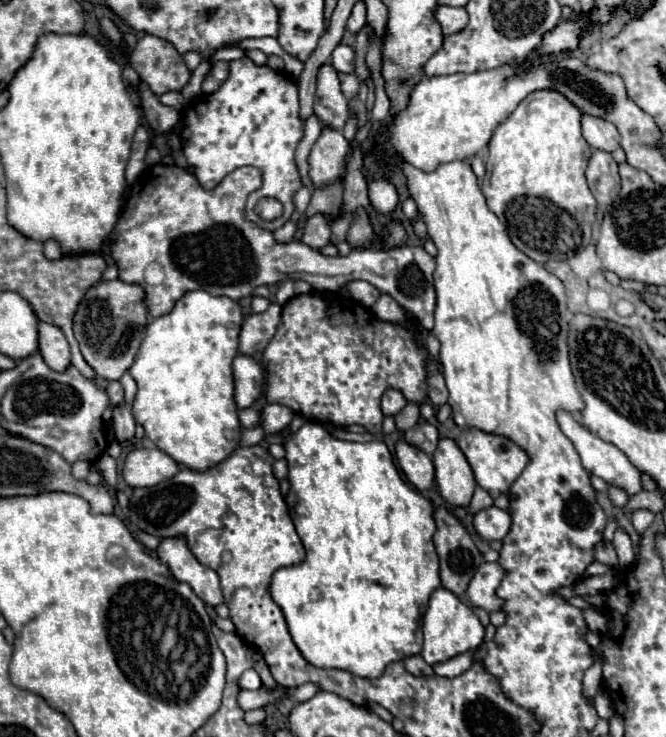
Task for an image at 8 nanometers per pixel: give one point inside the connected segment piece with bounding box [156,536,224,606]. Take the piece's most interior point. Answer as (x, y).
(174, 552)

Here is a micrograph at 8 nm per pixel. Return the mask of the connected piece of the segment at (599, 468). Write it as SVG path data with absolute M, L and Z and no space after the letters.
M558 412L558 424L560 424L562 432L566 434L566 438L570 438L570 442L574 444L574 448L576 448L580 460L582 460L582 466L586 468L586 472L588 472L590 476L600 476L600 478L604 478L604 480L610 482L612 486L620 486L620 488L610 488L610 490L608 490L610 500L612 500L612 504L614 504L616 508L622 508L622 506L626 504L628 496L632 496L634 492L640 492L640 490L642 490L638 468L624 456L624 452L620 452L618 448L614 448L614 444L610 444L610 442L606 442L606 440L602 440L602 438L590 434L590 432L588 432L582 424L578 424L578 422L574 420L574 416L568 414L568 412Z

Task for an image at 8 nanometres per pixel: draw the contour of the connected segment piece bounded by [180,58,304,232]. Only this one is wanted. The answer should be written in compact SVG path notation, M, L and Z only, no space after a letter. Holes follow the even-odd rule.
M240 58L228 62L228 78L220 84L220 88L212 94L204 94L198 100L194 100L190 106L184 106L182 110L184 128L180 128L180 140L184 148L184 156L188 164L196 168L196 178L204 188L214 188L226 174L240 166L254 166L262 172L262 188L252 192L246 202L246 218L260 228L276 230L284 222L290 220L294 212L294 194L302 188L302 180L298 176L298 168L294 162L294 152L298 142L304 136L304 120L300 116L300 104L298 104L298 88L294 78L280 70L272 70L270 66L258 66L250 58ZM262 198L276 198L284 206L284 214L276 220L264 220L256 214L256 204Z

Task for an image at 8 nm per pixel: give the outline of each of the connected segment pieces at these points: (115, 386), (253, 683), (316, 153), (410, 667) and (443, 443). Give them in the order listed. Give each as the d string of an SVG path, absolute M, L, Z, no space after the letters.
M110 382L106 392L108 392L108 398L110 398L110 402L112 402L114 406L118 406L118 404L124 404L124 390L122 390L120 382Z
M250 668L242 674L240 680L238 680L238 686L248 688L248 690L258 690L262 686L262 680L260 680L258 672L254 668Z
M326 126L320 132L320 138L316 140L308 156L310 178L314 186L322 186L326 182L338 180L344 174L344 156L348 152L348 146L350 144L340 130Z
M418 654L418 656L410 656L410 658L406 658L404 664L406 664L406 670L408 670L410 674L414 674L414 676L424 676L424 678L434 676L434 668L432 668L430 664L426 664L426 662L422 660L420 654Z
M444 438L438 442L436 452L432 454L436 470L436 488L442 498L452 506L468 508L476 480L468 460L462 456L454 440Z

